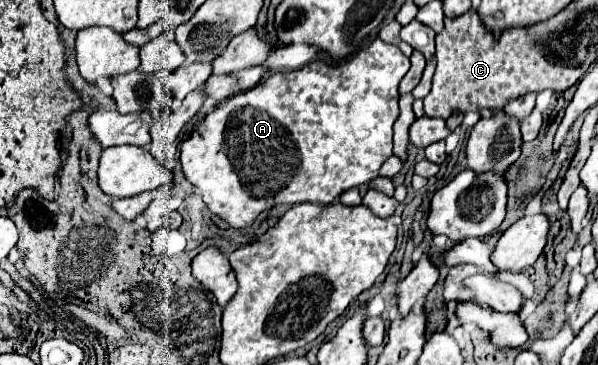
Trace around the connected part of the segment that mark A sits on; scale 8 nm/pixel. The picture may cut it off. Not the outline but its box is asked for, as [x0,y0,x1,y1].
[181,39,409,229]

